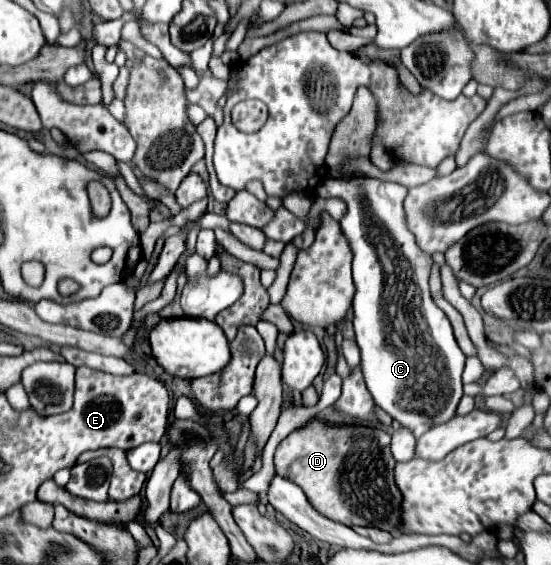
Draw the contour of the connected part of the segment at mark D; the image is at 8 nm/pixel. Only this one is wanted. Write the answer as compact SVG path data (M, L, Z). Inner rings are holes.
M313 420L279 444L275 470L303 488L309 502L323 516L345 526L371 526L397 536L401 534L403 498L395 484L395 460L391 450L387 450L389 442L391 436L385 428L329 428Z

